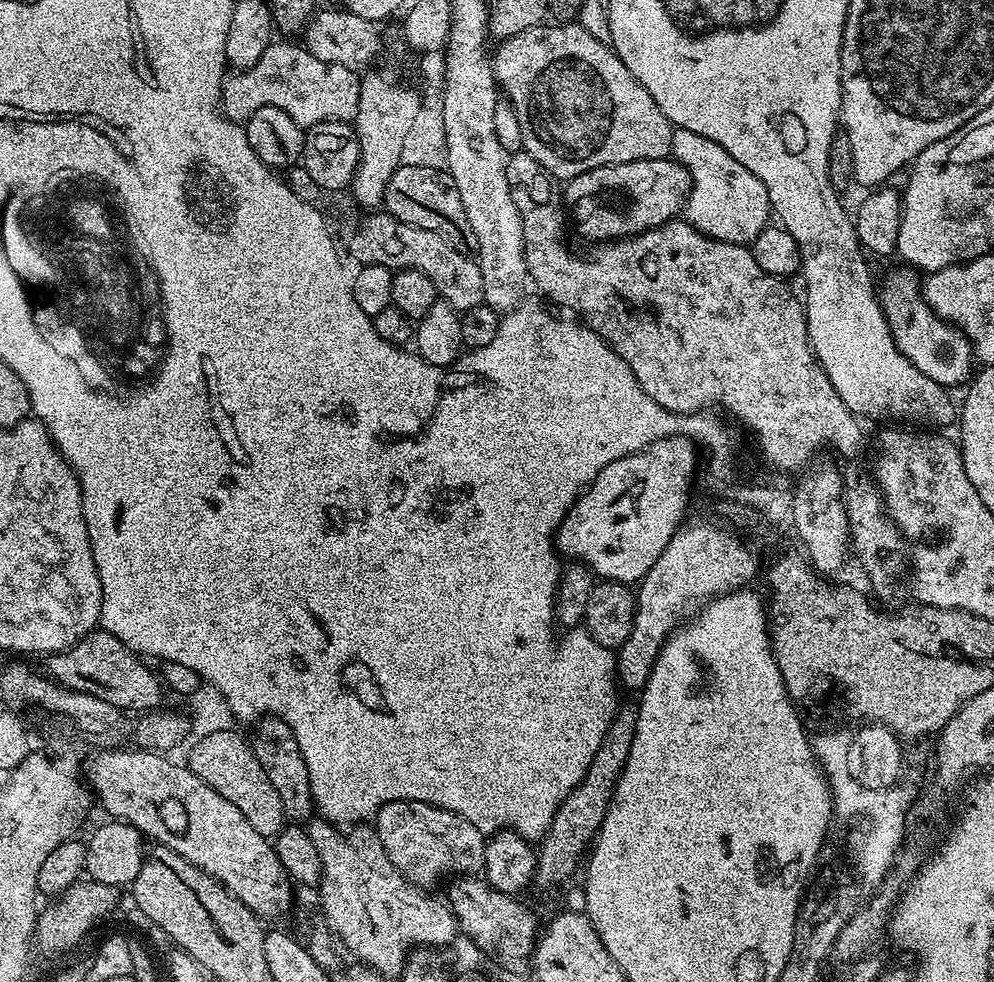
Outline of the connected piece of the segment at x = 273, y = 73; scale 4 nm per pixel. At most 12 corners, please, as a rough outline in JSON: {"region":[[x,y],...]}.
{"region":[[269,44],[223,81],[222,111],[278,106],[305,130],[355,121],[361,77]]}

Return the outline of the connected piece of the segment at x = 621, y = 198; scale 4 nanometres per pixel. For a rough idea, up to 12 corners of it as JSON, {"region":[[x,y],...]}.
{"region":[[674,158],[607,164],[562,188],[588,240],[615,242],[685,211]]}

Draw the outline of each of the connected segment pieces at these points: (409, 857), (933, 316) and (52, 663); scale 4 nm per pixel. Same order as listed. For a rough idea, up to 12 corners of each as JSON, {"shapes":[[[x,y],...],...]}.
{"shapes":[[[417,800],[377,810],[374,831],[417,888],[483,869],[485,833]],[[911,267],[879,285],[894,342],[952,390],[974,372],[972,343],[924,300]],[[114,634],[51,653],[47,675],[136,714],[161,707],[161,677]]]}

